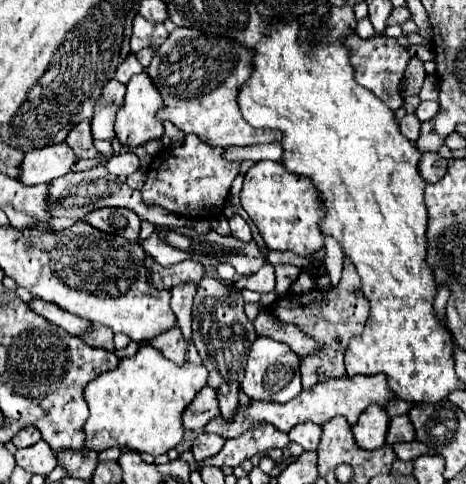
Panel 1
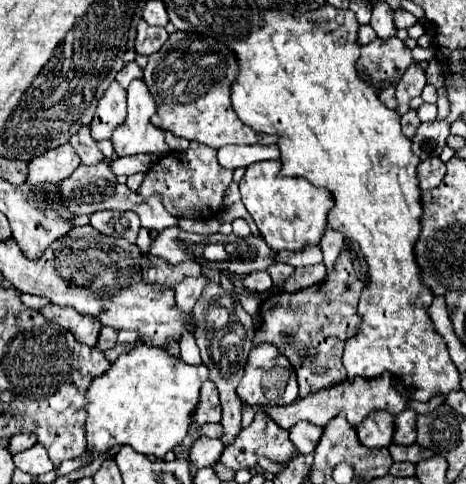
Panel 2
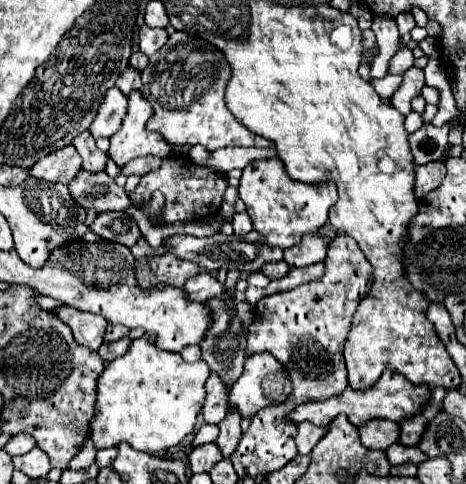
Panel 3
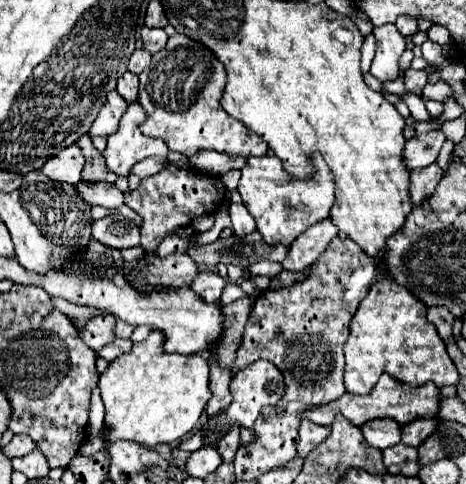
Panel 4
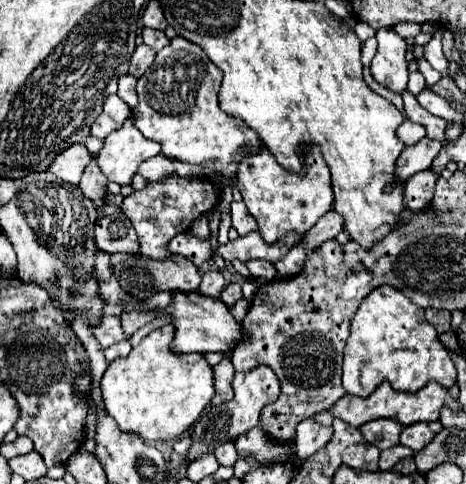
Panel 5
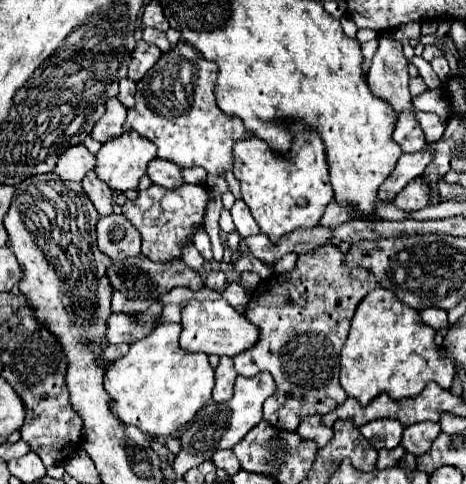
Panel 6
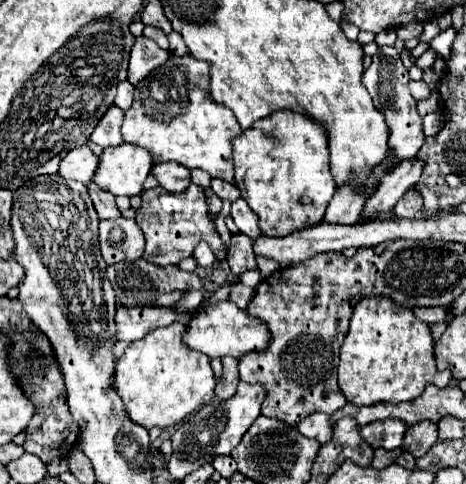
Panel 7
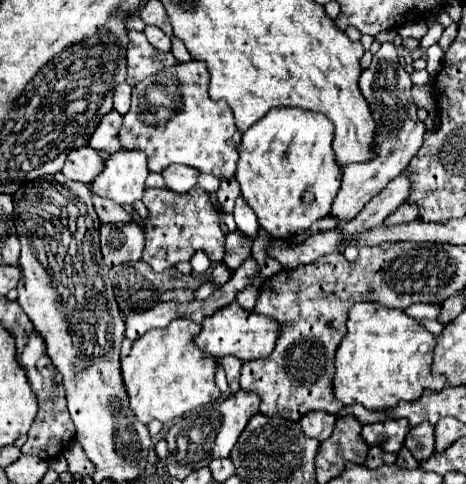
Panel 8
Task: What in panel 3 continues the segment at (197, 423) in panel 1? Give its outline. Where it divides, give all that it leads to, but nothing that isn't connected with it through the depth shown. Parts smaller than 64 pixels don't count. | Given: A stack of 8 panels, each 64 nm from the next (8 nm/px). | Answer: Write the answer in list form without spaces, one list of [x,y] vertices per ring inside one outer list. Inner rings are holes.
[[[210,374],[206,382],[206,402],[202,408],[202,420],[208,424],[218,424],[226,416],[228,408],[228,384],[218,376]]]

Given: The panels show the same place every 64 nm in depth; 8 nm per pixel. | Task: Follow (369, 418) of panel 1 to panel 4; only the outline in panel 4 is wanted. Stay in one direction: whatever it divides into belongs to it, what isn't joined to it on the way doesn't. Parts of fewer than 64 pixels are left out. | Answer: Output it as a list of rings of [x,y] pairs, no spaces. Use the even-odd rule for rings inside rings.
[[[372,420],[362,426],[362,434],[374,448],[386,450],[400,442],[400,424],[394,420]]]

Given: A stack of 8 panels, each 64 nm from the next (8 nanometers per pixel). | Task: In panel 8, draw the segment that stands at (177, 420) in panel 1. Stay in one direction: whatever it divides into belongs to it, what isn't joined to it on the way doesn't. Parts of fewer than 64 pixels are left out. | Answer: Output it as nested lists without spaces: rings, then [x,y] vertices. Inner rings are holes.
[[[176,318],[166,328],[146,332],[140,340],[134,342],[130,354],[122,358],[122,372],[130,396],[130,408],[140,422],[172,422],[174,418],[184,416],[188,410],[220,398],[220,390],[214,382],[218,360],[214,356],[208,356],[206,352],[200,352],[194,342],[194,338],[200,334],[200,328],[200,324],[188,318]]]

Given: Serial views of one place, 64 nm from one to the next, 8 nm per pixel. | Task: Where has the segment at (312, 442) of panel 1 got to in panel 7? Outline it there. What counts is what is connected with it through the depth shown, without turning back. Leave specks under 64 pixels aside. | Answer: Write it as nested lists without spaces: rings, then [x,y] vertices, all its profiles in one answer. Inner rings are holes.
[[[314,412],[310,416],[306,416],[300,424],[298,430],[306,436],[306,438],[314,438],[320,444],[328,442],[332,436],[332,424],[330,424],[330,416],[322,414],[322,412]]]

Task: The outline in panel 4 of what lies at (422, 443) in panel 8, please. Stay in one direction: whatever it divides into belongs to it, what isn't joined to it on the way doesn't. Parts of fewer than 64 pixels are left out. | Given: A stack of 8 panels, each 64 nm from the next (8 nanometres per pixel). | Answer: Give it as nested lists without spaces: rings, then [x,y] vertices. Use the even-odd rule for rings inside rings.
[[[414,420],[412,424],[402,426],[402,442],[406,446],[418,448],[436,428],[440,426],[440,420]]]

